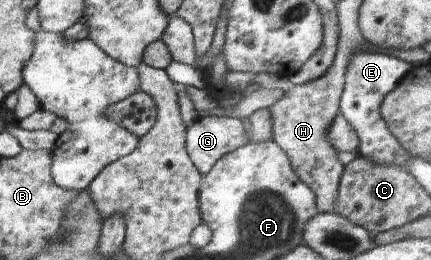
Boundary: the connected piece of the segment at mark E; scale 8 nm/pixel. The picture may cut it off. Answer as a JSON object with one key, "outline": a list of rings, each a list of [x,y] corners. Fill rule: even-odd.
{"outline":[[[368,50],[356,52],[346,68],[344,86],[339,102],[339,112],[347,118],[359,135],[359,154],[372,160],[380,166],[406,167],[406,160],[411,154],[394,138],[382,115],[380,106],[388,92],[392,92],[400,79],[404,78],[414,66],[394,56],[388,56],[382,51]]]}

